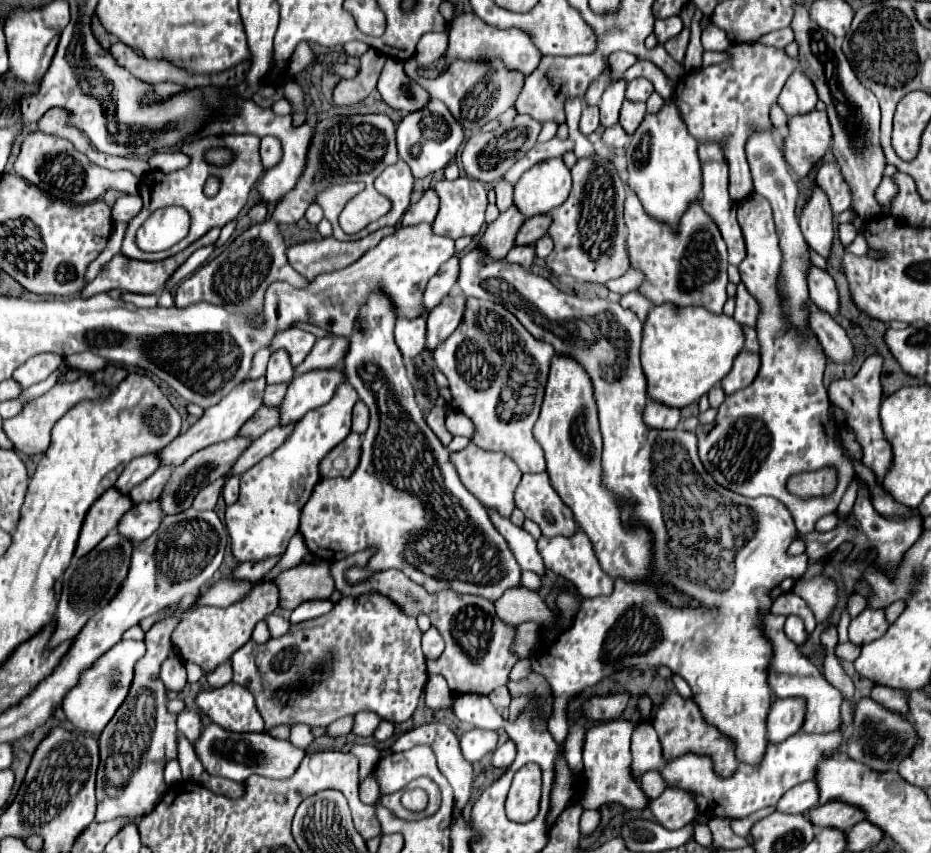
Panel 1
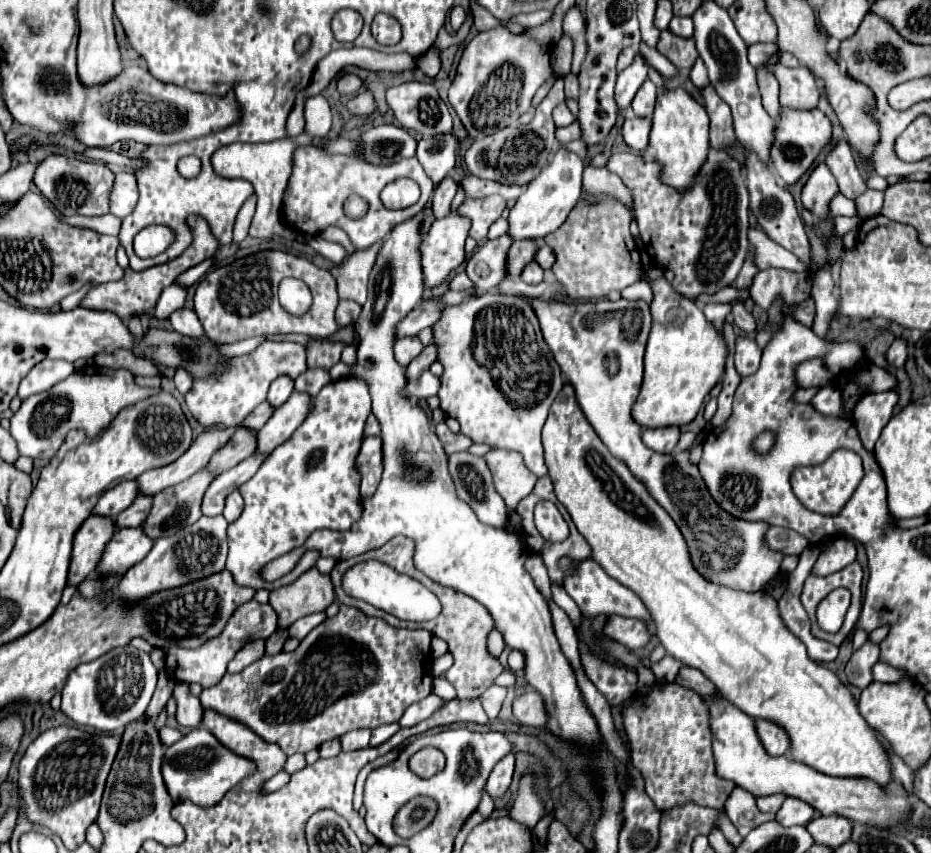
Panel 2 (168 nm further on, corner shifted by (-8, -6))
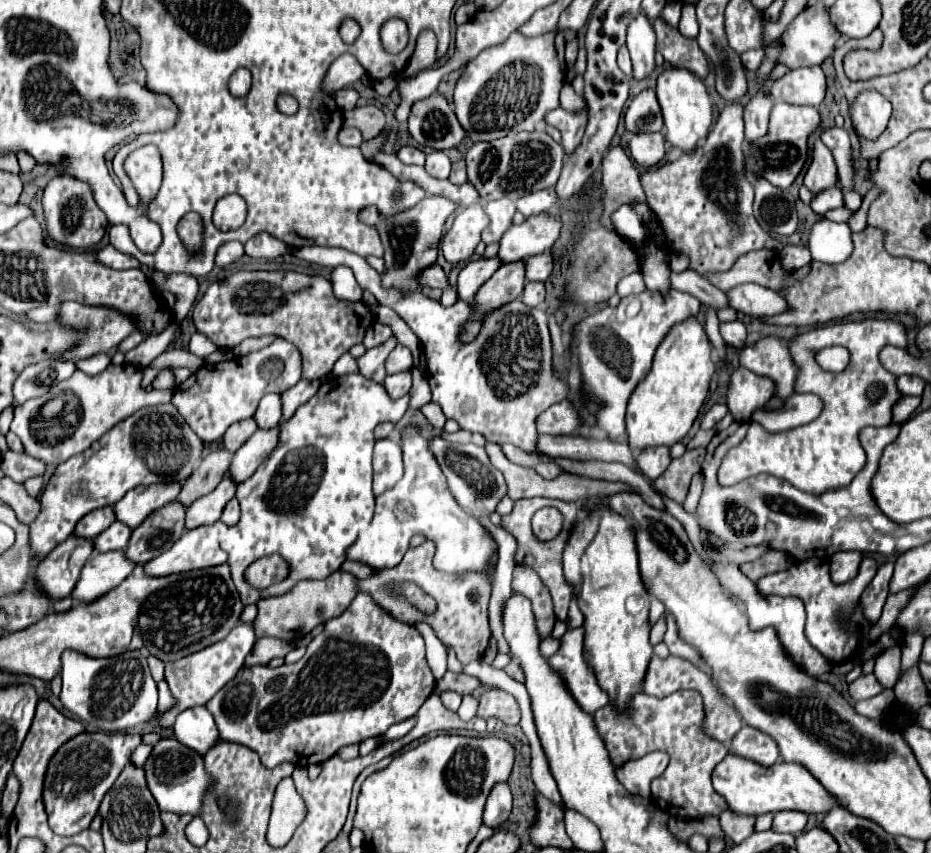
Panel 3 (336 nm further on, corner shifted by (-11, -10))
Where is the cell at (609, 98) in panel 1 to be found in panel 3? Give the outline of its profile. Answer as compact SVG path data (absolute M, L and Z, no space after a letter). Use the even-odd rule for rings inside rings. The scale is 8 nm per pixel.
M643 13L627 31L627 49L633 61L633 79L649 77L655 69L655 31Z

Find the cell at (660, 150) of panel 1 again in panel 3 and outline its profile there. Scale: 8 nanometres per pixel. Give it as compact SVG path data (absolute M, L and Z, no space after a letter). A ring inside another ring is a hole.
M685 69L663 71L657 79L657 101L663 113L665 139L671 143L671 147L681 149L683 153L693 153L697 145L709 135L709 127L713 119L711 99L701 79Z

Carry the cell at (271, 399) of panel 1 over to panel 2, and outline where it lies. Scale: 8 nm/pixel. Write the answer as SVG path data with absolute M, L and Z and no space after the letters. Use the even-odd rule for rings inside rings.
M262 403L262 405L258 405L240 425L244 427L244 429L248 429L248 431L258 431L268 419L270 419L270 415L274 413L274 409L268 405L268 403Z

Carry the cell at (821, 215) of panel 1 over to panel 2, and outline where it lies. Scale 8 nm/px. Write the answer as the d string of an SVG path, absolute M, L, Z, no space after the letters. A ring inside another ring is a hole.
M820 163L808 177L804 189L802 189L802 205L812 211L816 217L824 219L830 215L828 203L838 193L838 183L826 163Z

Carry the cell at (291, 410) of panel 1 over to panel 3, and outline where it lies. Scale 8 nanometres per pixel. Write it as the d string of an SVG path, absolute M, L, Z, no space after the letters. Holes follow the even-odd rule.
M279 425L271 429L257 429L251 435L251 439L247 439L247 443L243 443L241 449L237 449L229 469L229 477L231 479L235 477L237 483L251 477L255 469L271 455L277 443L279 443Z

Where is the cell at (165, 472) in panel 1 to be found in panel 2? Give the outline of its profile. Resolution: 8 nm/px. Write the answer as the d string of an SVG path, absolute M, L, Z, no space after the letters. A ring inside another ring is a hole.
M140 495L126 511L122 511L120 515L114 517L116 529L124 529L124 527L140 527L140 523L146 519L150 507L152 507L152 497Z

